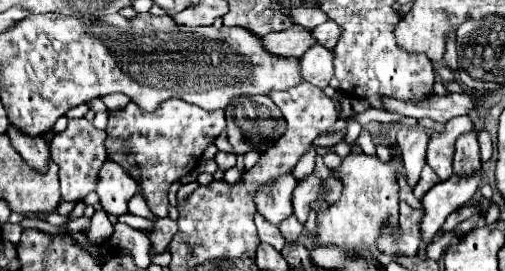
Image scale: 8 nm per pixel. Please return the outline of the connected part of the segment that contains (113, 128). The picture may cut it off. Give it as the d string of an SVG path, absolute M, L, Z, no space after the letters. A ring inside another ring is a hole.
M180 98L164 102L156 112L140 110L138 104L130 102L122 110L110 112L108 118L108 156L114 158L124 170L132 164L142 168L142 190L146 204L152 214L168 216L168 190L182 176L192 172L202 152L214 144L216 136L226 128L224 110L206 112L196 104L188 104Z

